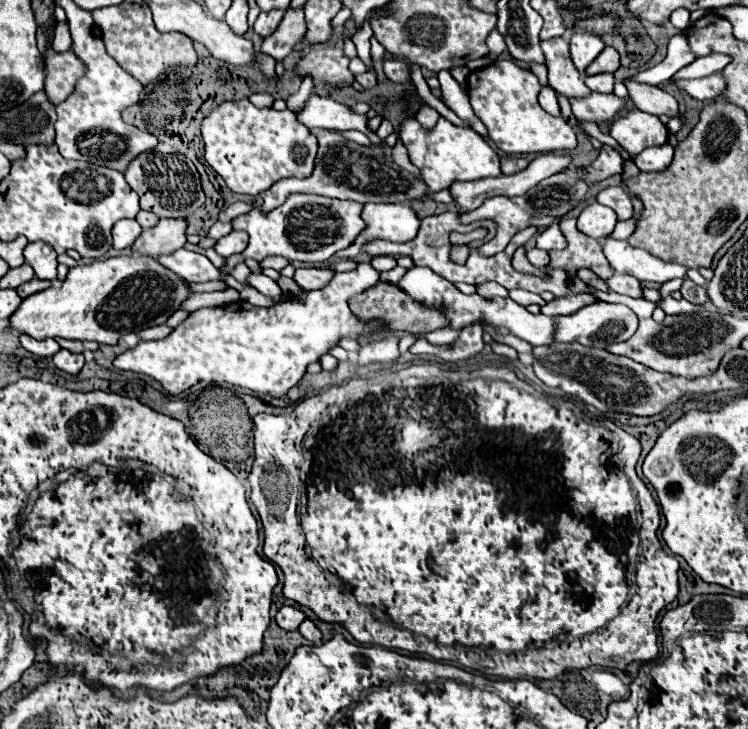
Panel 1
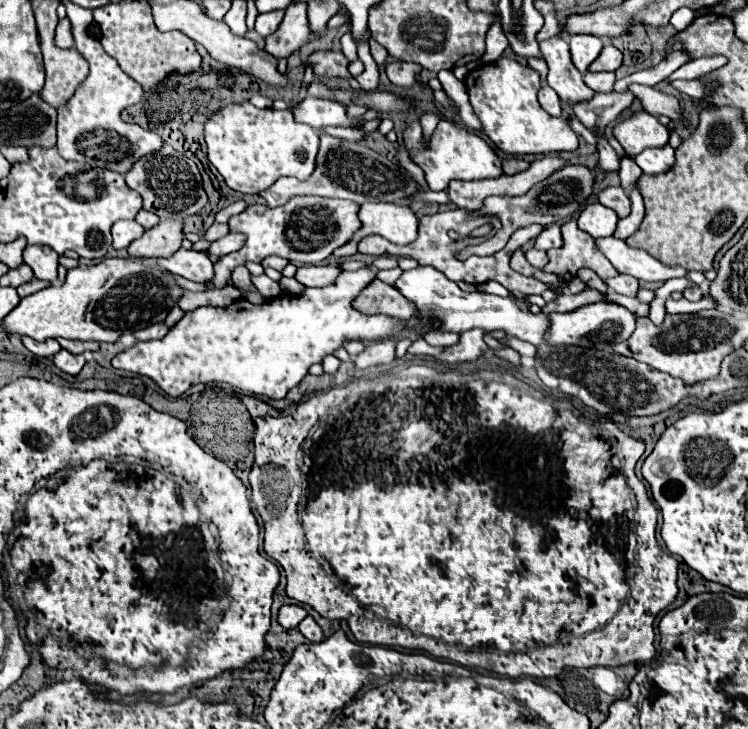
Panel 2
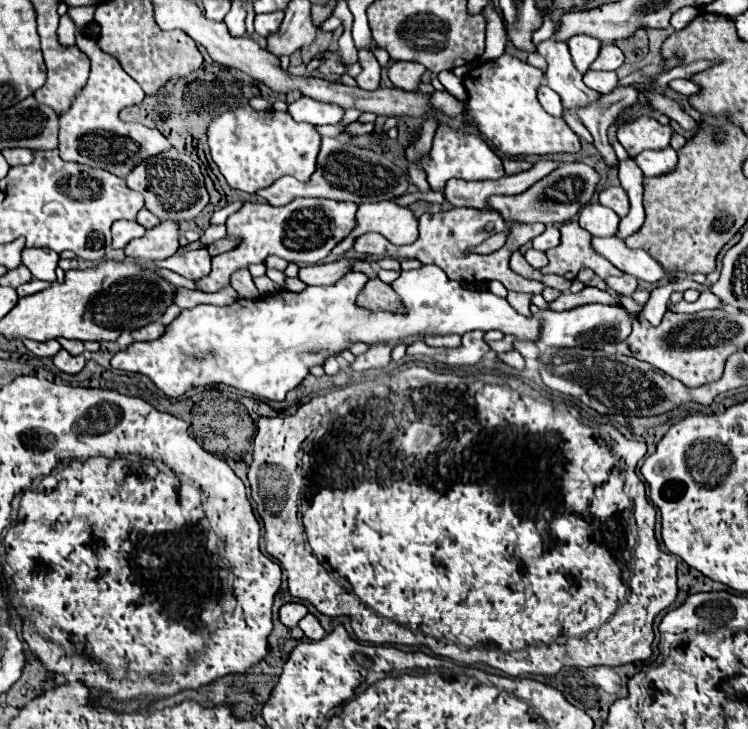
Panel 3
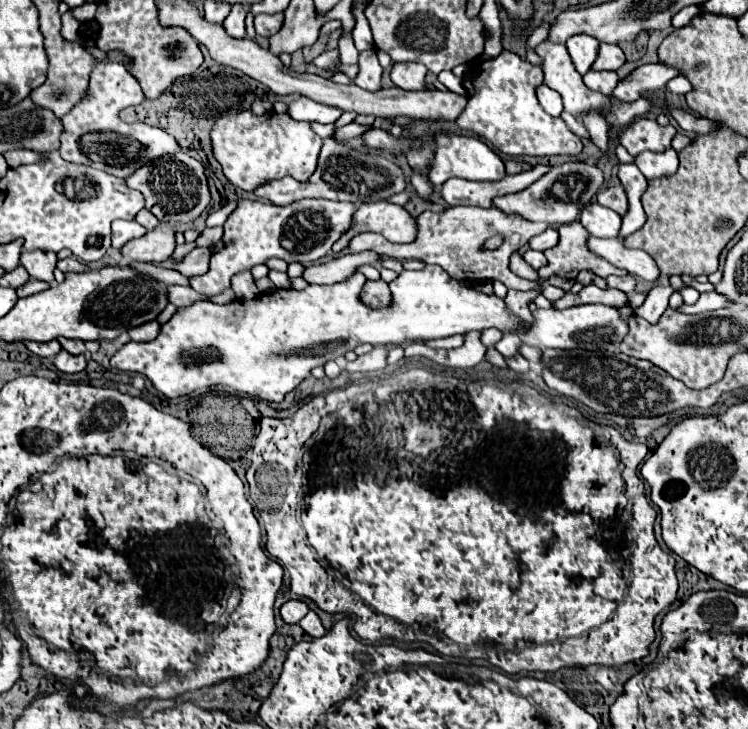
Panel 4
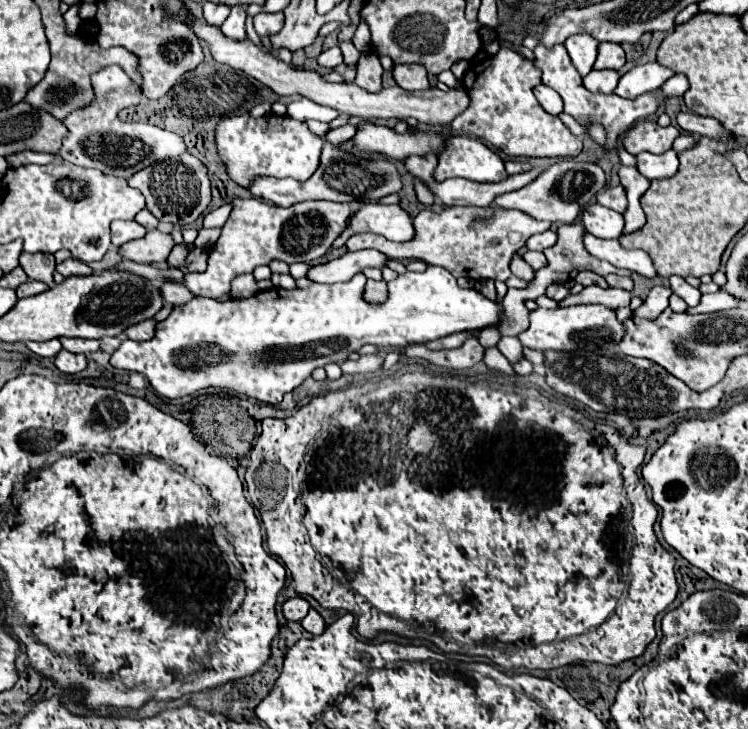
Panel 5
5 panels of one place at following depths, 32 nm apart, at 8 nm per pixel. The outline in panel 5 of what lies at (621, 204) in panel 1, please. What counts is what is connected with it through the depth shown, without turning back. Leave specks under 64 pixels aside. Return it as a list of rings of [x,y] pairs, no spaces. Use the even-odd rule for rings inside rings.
[[[616,186],[616,188],[606,188],[604,192],[598,194],[598,204],[606,206],[606,208],[612,208],[616,212],[624,212],[626,210],[626,192],[622,186]]]

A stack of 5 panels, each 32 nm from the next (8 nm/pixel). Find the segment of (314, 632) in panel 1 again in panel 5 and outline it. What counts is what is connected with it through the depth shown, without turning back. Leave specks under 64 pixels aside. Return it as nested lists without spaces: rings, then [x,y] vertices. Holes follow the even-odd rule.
[[[310,608],[310,612],[306,614],[306,618],[300,622],[302,626],[304,626],[304,630],[308,630],[310,634],[322,634],[324,632],[324,628],[326,628],[326,622],[324,622],[324,618],[314,610],[314,608]]]

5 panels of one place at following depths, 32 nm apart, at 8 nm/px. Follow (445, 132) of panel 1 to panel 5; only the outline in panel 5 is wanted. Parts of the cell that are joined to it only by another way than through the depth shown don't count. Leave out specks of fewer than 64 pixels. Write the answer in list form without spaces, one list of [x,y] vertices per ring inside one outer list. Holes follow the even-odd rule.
[[[454,136],[448,142],[446,152],[438,156],[434,176],[436,180],[460,176],[474,182],[500,182],[508,174],[504,170],[502,158],[478,138]]]

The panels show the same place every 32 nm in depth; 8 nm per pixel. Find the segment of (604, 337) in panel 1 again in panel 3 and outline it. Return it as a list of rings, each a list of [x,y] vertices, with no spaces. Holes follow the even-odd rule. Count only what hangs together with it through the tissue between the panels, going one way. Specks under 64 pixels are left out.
[[[586,304],[572,310],[556,312],[556,310],[540,310],[540,332],[534,344],[556,346],[556,348],[592,348],[604,350],[606,346],[614,346],[622,342],[630,334],[630,314],[622,306],[606,306],[606,304]]]

